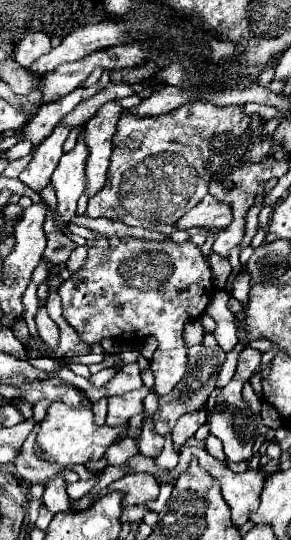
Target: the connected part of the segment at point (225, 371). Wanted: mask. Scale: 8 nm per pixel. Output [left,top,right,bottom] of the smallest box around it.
[216,344,241,388]

